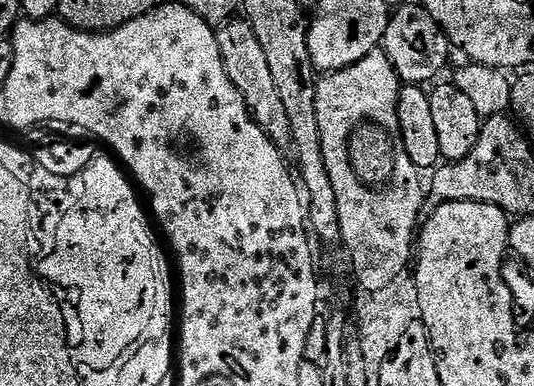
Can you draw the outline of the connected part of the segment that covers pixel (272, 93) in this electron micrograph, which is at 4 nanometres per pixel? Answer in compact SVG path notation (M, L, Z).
M233 17L226 23L215 28L218 41L218 53L222 53L222 65L226 69L226 77L242 93L242 101L248 106L253 121L270 137L270 141L277 147L284 149L291 144L290 121L286 118L286 108L274 85L274 77L270 74L270 64L266 62L266 53L258 37L254 37L254 29L249 25L247 18Z

